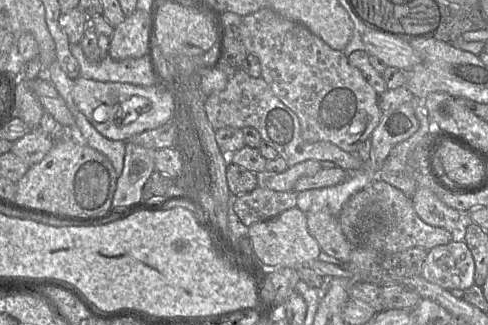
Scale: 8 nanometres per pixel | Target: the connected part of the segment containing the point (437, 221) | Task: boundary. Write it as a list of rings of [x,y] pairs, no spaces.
[[[417,188],[410,197],[415,212],[426,224],[443,228],[453,235],[453,241],[463,241],[465,230],[459,230],[460,212],[443,203],[428,188]]]

